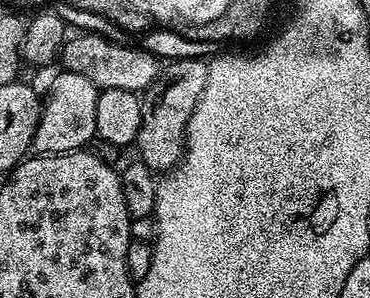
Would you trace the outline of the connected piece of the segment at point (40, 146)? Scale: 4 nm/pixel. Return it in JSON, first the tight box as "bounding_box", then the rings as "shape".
{"bounding_box":[32,69,98,155],"shape":[[[64,69],[58,70],[58,75],[49,83],[49,96],[44,96],[41,104],[41,116],[39,117],[39,125],[35,129],[35,137],[33,138],[32,150],[39,155],[62,155],[68,151],[80,151],[90,146],[89,142],[94,142],[97,130],[95,129],[95,101],[97,100],[98,87],[91,83],[87,77],[83,77],[80,73],[73,73]]]}

